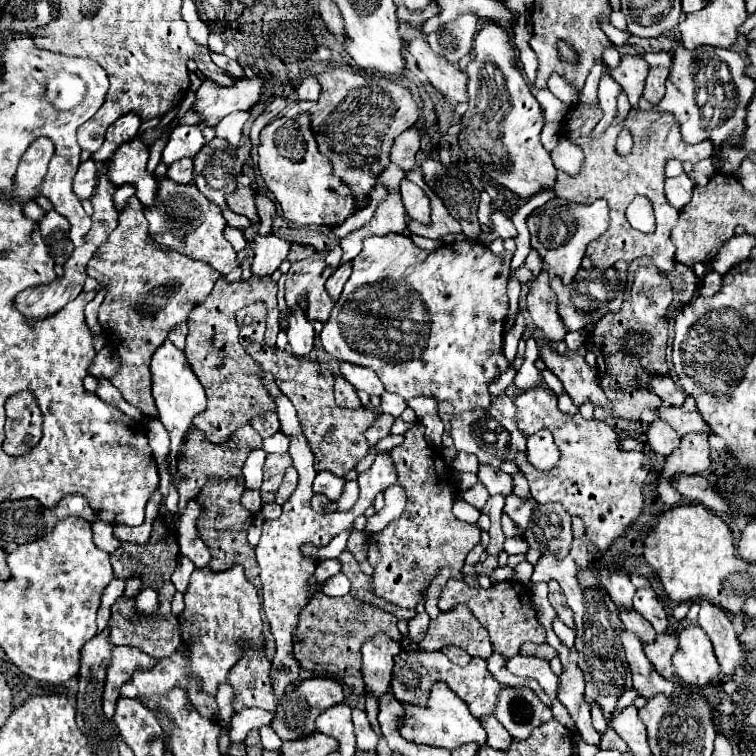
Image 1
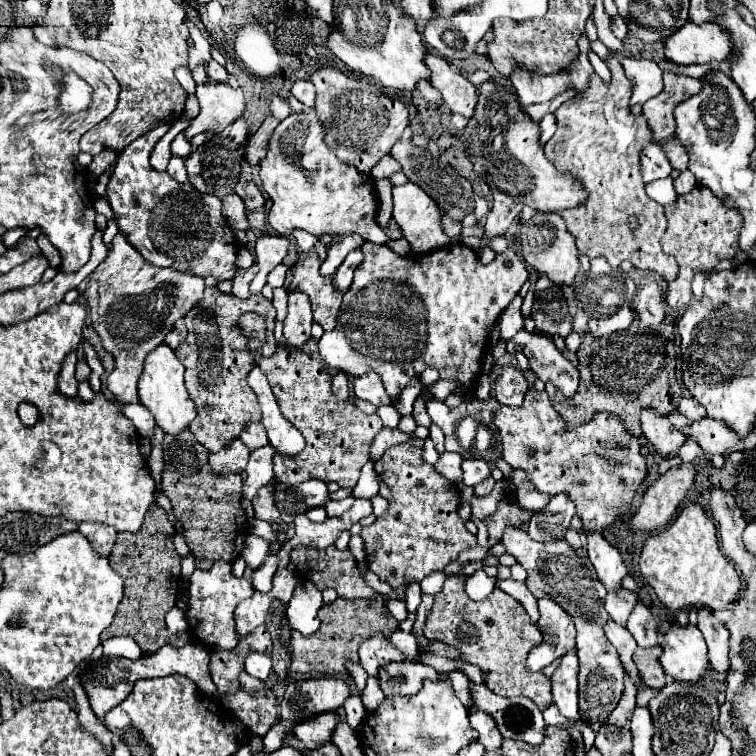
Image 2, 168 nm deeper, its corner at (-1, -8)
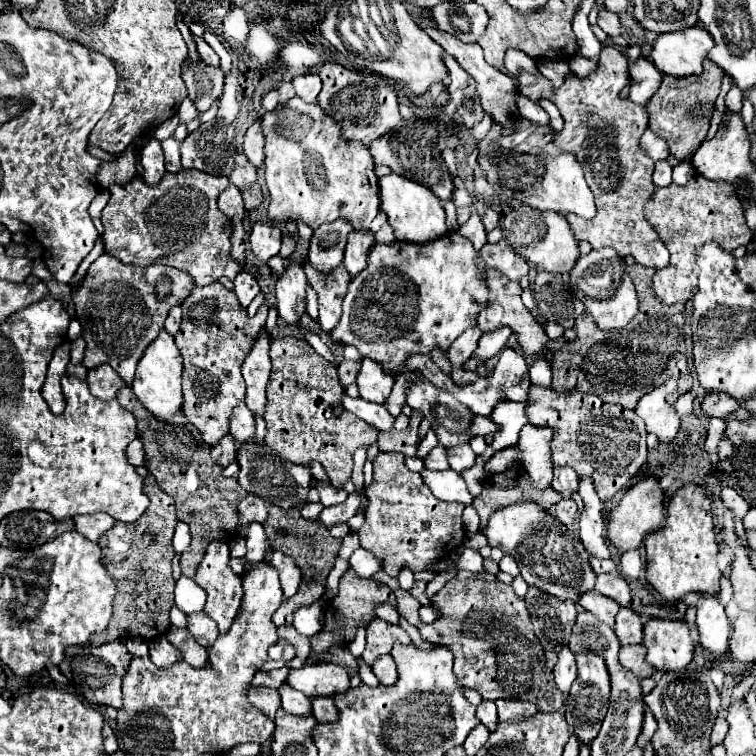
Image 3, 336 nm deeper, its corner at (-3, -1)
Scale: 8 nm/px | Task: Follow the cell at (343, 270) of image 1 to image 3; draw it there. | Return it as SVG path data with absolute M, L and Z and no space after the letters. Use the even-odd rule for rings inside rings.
M353 230L349 234L343 266L351 276L359 274L367 266L367 254L373 244L375 244L375 236L371 230Z

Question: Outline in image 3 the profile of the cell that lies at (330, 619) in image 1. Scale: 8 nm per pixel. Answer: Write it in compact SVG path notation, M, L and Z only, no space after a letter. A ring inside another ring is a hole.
M351 568L345 572L345 576L341 578L341 584L339 584L339 594L335 596L335 600L331 602L331 606L327 608L325 612L325 618L323 618L323 628L319 634L315 634L311 638L311 648L313 652L321 654L321 652L327 652L331 646L335 644L349 644L353 638L355 638L355 632L359 628L359 622L365 620L367 624L375 618L373 614L373 608L381 602L389 602L391 606L397 606L395 602L395 594L389 586L385 586L383 582L377 582L375 578L359 578Z

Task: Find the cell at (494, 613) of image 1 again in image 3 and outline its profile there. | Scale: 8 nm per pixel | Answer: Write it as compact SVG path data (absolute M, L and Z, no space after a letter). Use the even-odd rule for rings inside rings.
M379 571L375 574L374 578L383 584L389 586L391 590L393 590L396 600L397 600L397 612L409 622L409 624L413 624L413 626L417 626L419 628L419 632L421 632L421 638L423 640L427 640L427 642L433 642L433 644L443 644L443 646L447 646L451 652L453 652L453 656L455 656L455 676L457 676L457 680L459 680L459 684L461 686L465 686L465 688L475 688L481 696L483 696L483 700L497 700L497 698L515 698L515 700L529 700L529 702L533 702L533 704L537 704L537 708L539 708L539 712L557 712L561 706L563 706L563 692L555 686L555 682L553 682L553 672L545 666L545 652L543 652L543 648L541 648L541 644L539 644L539 640L537 640L537 636L533 634L533 624L531 624L531 618L529 618L529 612L527 612L527 608L525 608L525 602L523 602L523 598L519 598L515 592L513 592L513 588L511 588L511 584L503 584L503 582L499 582L499 580L493 580L493 582L485 582L485 580L475 580L475 578L467 578L467 582L463 582L463 580L450 580L447 582L444 587L435 594L432 598L432 604L435 608L437 608L441 615L439 620L435 620L431 626L427 626L427 624L423 624L421 620L419 620L419 614L417 614L417 610L419 610L419 602L409 594L409 592L405 592L405 590L401 590L399 586L399 582L395 577L388 577L385 572Z

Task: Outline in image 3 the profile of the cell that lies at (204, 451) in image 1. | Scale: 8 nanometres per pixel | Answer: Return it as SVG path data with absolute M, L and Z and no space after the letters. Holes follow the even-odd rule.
M225 434L225 438L221 438L219 444L211 448L211 458L223 468L235 460L235 454L237 454L237 446L231 434Z

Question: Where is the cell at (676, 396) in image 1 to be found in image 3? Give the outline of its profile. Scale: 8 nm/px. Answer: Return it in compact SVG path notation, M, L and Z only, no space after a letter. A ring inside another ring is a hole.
M707 394L707 398L703 400L703 412L709 416L717 416L717 418L727 418L731 416L735 410L741 408L743 402L735 402L735 398L727 396L727 394Z

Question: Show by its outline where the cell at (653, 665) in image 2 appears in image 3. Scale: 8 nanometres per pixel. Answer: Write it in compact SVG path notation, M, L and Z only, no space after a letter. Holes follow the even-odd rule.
M635 644L635 646L625 646L619 650L619 664L625 670L631 670L637 678L649 678L655 674L655 670L645 662L645 646Z

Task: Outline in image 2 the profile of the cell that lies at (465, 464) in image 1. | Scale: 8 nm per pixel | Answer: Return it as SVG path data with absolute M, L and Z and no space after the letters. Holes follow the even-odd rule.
M443 453L441 459L437 461L435 469L445 475L451 483L459 483L461 481L461 461L463 457L459 453Z

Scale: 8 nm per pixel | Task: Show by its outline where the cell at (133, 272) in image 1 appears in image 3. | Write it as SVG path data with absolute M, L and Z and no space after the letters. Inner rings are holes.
M99 256L89 266L85 282L73 292L75 314L83 328L81 336L87 342L83 366L91 370L109 364L127 384L131 384L137 362L145 348L157 338L159 330L163 330L169 308L181 304L193 288L193 278L177 268L161 264L137 268L125 266L111 256Z

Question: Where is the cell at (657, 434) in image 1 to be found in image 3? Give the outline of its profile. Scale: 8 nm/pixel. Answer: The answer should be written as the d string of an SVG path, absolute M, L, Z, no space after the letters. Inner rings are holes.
M669 380L667 384L645 394L635 408L635 412L645 420L647 432L653 432L659 438L659 442L671 442L679 430L679 414L665 400L673 390L675 384Z

